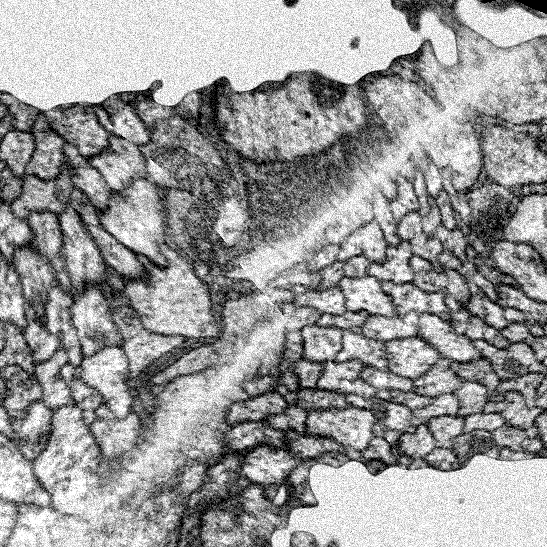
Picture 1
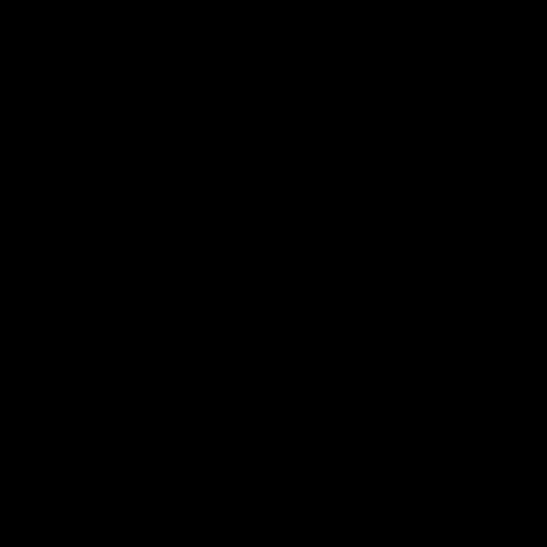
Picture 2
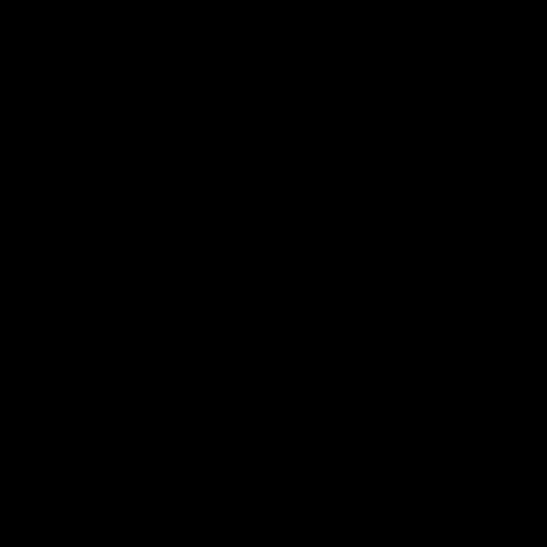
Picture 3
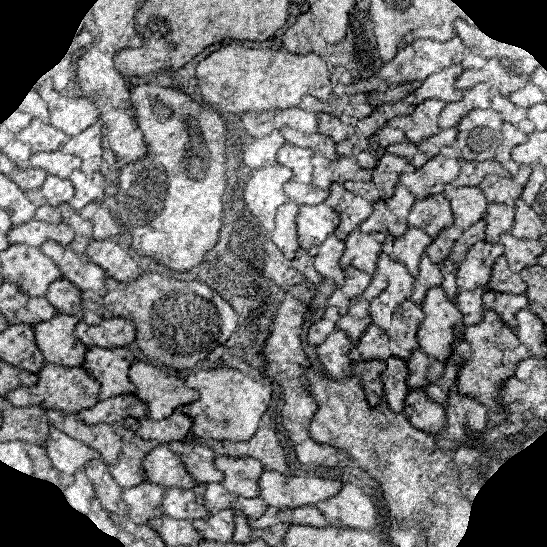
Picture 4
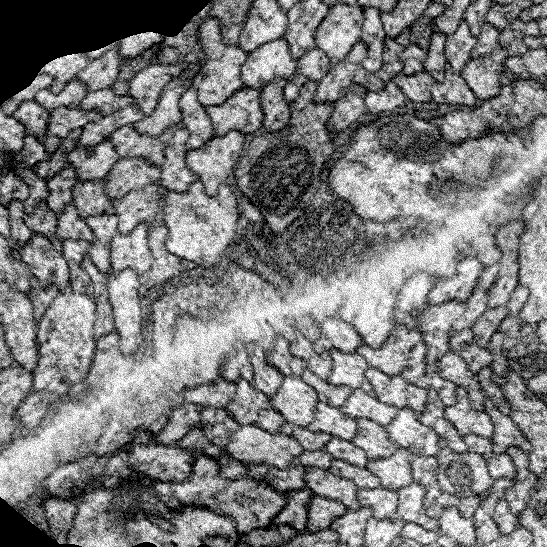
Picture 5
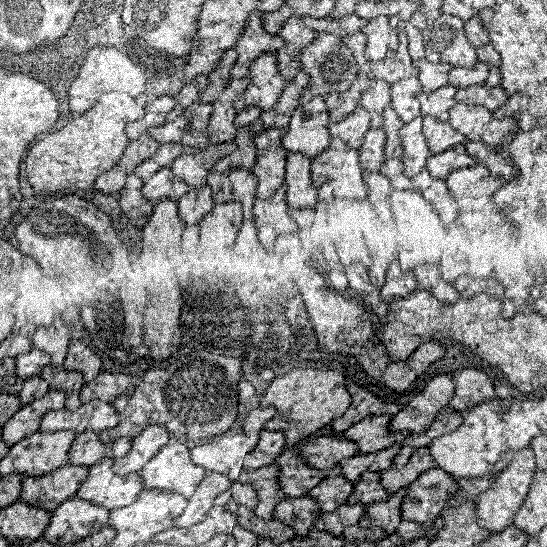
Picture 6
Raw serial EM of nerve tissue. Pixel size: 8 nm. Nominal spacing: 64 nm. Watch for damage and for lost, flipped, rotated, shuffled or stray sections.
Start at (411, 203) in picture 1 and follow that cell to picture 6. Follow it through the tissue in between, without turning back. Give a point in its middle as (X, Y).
(163, 185)

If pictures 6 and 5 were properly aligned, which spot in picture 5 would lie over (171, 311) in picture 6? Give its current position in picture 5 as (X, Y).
(356, 200)

